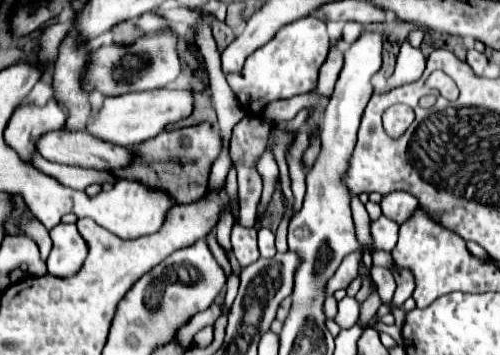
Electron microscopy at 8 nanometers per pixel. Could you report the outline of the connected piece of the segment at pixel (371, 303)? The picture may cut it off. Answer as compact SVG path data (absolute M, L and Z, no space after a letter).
M373 292L363 304L361 304L361 318L359 318L359 324L367 326L367 322L371 320L371 316L377 312L377 308L381 306L381 300L377 296L377 292Z

